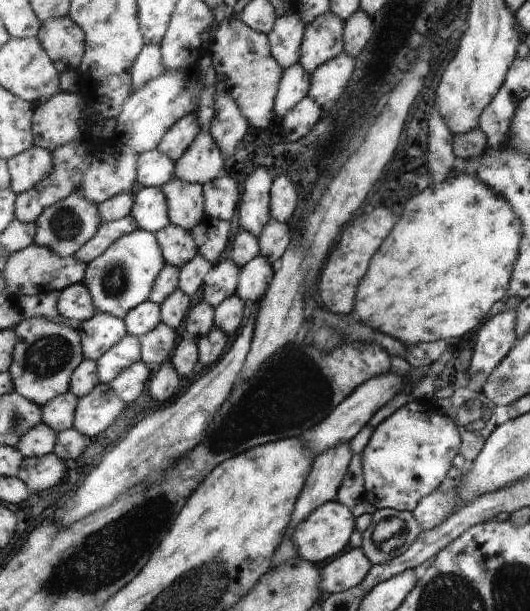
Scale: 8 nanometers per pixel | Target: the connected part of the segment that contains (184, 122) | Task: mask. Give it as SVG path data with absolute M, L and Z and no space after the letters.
M186 114L176 125L170 127L165 137L161 139L157 150L166 154L173 162L175 162L181 153L192 143L192 140L198 133L199 125L196 123L195 115Z

